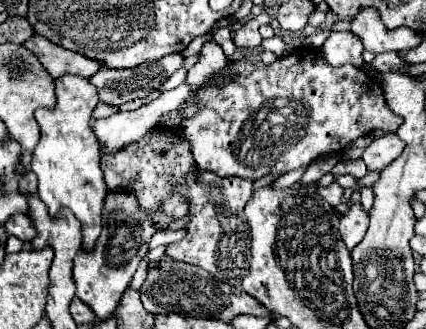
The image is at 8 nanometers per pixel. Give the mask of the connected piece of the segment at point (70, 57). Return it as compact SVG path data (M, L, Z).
M33 35L25 43L25 47L37 55L37 59L45 65L45 69L55 79L63 77L67 73L69 75L81 75L81 77L89 79L89 77L93 77L93 73L97 73L103 67L85 55L79 55L79 53L61 49L59 45L53 45L49 39L45 39L41 35Z

